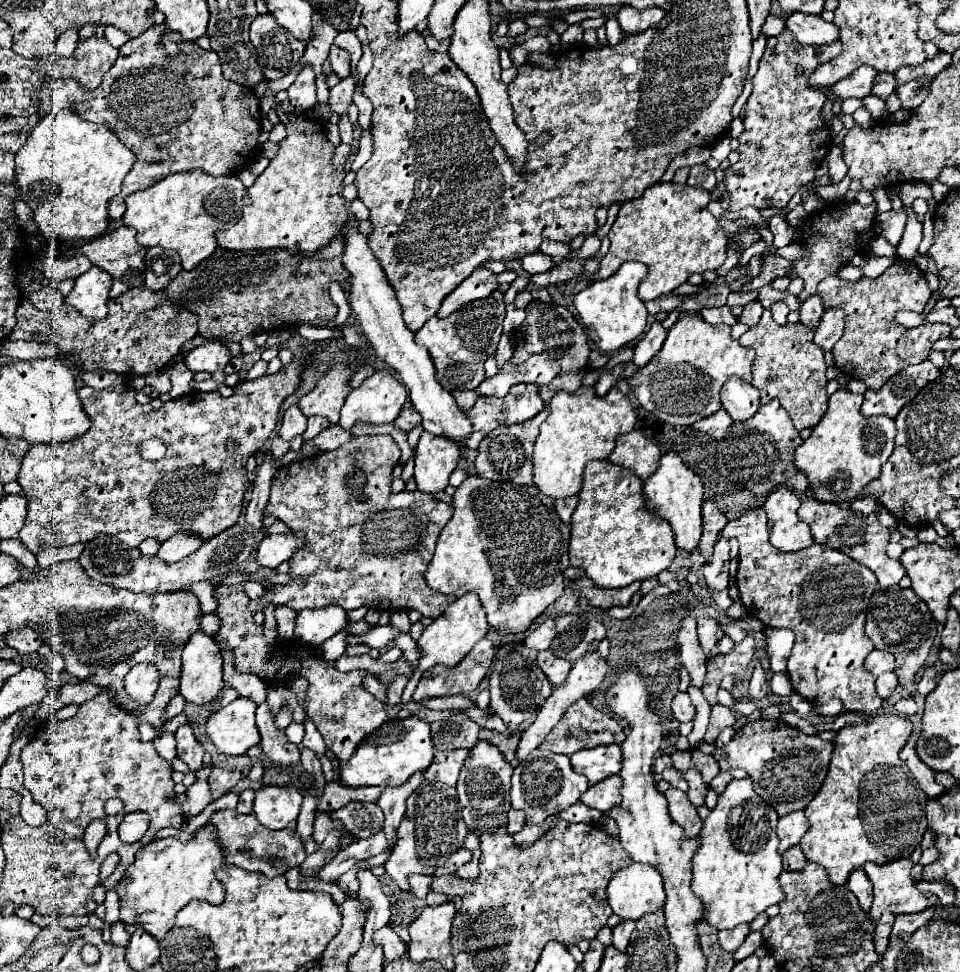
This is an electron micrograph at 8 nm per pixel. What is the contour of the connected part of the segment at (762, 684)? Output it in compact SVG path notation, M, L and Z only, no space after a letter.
M754 667L752 671L752 679L748 685L748 699L752 701L760 701L770 693L768 681L766 681L766 671L762 667Z

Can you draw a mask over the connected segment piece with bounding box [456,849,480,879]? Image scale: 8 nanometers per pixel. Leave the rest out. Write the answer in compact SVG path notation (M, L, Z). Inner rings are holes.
M476 849L472 853L472 861L466 863L466 867L460 867L456 875L462 879L474 879L478 875L478 859L480 859L480 849Z

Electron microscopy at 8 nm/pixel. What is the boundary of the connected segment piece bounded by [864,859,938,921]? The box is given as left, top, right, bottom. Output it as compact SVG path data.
M898 859L886 865L866 863L864 871L874 885L874 903L870 909L874 921L878 921L884 911L892 911L894 915L920 913L938 903L936 895L924 895L916 889L910 877L912 867L914 863L910 859Z

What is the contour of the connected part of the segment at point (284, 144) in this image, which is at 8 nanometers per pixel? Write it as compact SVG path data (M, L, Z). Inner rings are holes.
M290 115L286 131L288 137L280 141L278 155L248 189L252 205L246 207L242 219L232 229L216 233L222 249L288 249L294 255L310 257L342 231L342 227L338 227L338 219L348 215L348 205L340 197L346 171L336 171L332 165L336 147L326 139L322 123L314 117Z

